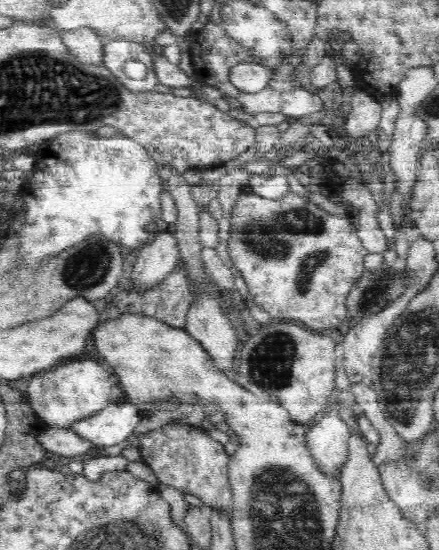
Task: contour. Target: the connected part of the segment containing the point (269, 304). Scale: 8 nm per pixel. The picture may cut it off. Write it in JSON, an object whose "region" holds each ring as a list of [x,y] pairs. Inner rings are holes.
{"region":[[[287,192],[278,199],[271,199],[271,197],[259,196],[255,194],[241,194],[235,208],[233,208],[233,218],[231,218],[231,240],[229,240],[228,252],[231,257],[233,266],[243,279],[247,288],[249,289],[249,296],[251,296],[254,302],[265,312],[268,312],[272,318],[272,321],[284,321],[294,320],[295,322],[307,324],[309,328],[317,329],[317,332],[327,330],[338,326],[345,320],[347,316],[347,298],[351,292],[360,286],[360,280],[364,276],[366,269],[364,266],[364,259],[367,256],[367,249],[361,245],[361,241],[357,240],[357,230],[355,230],[355,224],[351,220],[343,220],[343,218],[335,218],[335,216],[329,216],[327,212],[323,212],[317,204],[313,202],[305,202],[303,198]]]}

